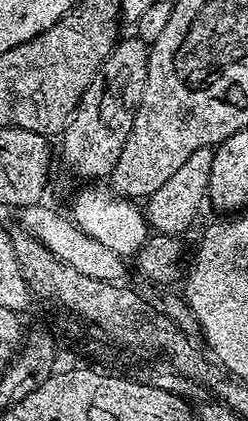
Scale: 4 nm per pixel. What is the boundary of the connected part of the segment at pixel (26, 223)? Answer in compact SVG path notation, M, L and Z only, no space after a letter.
M46 205L25 207L21 211L21 229L27 230L33 238L40 240L40 244L44 244L44 248L48 248L48 252L52 252L52 256L59 262L76 268L76 272L80 272L83 276L92 276L92 280L115 284L127 281L126 266L122 263L125 262L123 255L112 252L112 248L104 248L100 240L92 240L92 236L88 236L79 226L74 225L67 215L65 218L60 211Z

